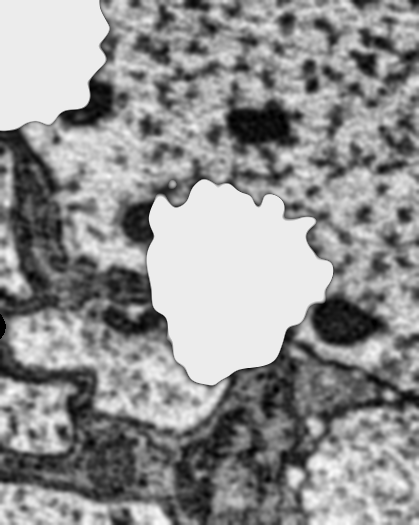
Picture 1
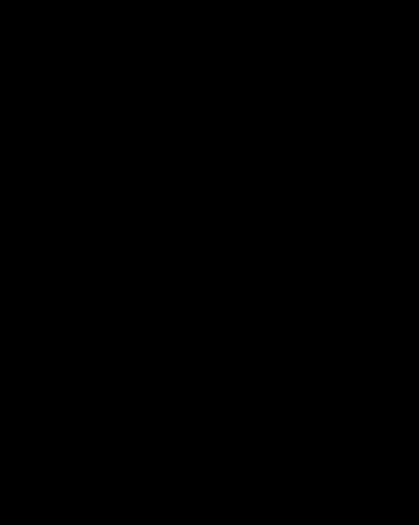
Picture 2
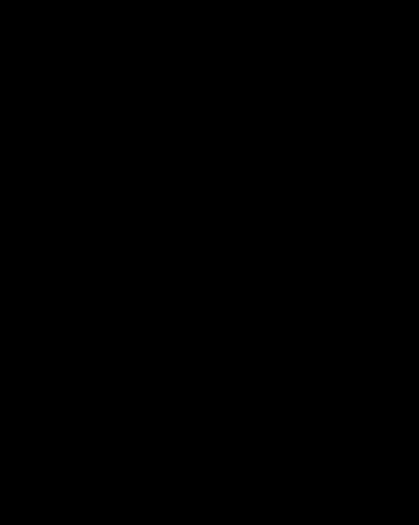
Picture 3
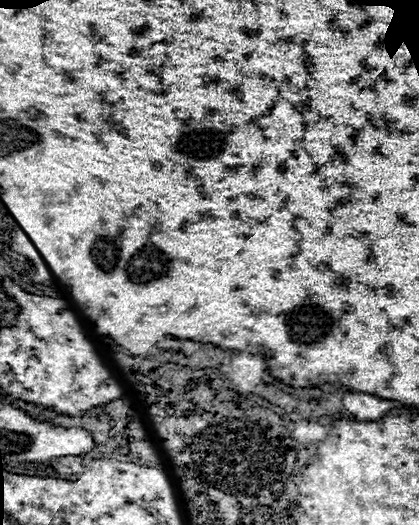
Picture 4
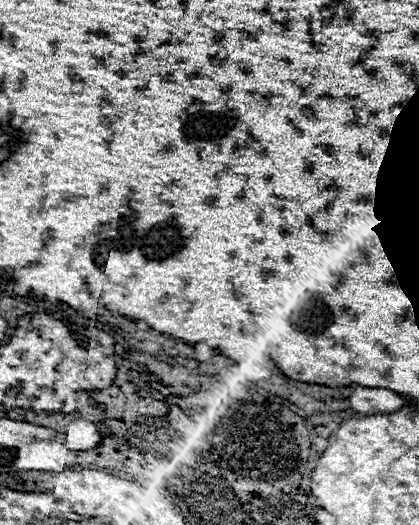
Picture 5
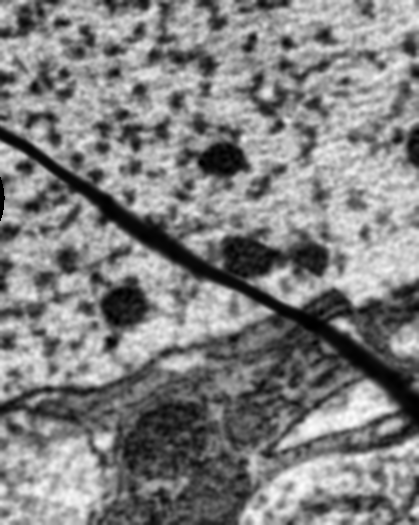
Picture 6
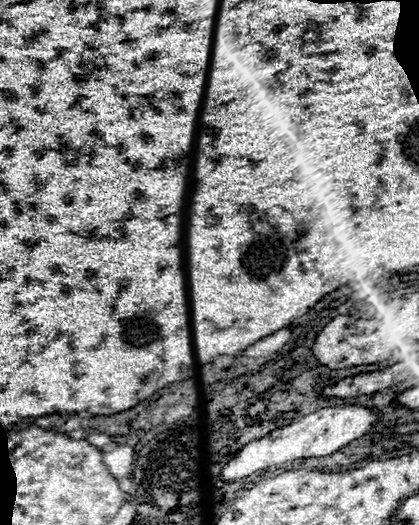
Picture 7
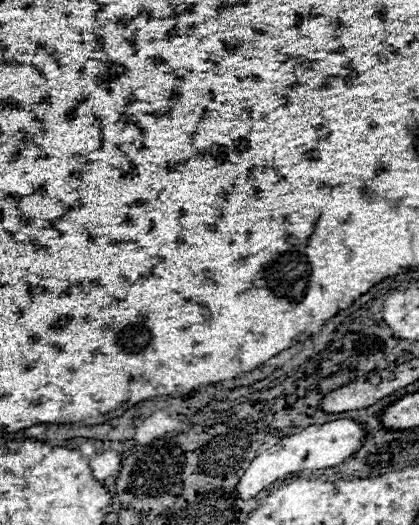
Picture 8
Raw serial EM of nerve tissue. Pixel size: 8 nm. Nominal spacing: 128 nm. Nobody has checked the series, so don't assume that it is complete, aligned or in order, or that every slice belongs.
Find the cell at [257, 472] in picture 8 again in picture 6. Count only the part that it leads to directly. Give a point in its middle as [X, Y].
[378, 395]

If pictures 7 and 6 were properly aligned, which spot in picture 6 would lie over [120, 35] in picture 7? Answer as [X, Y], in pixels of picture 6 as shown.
[118, 64]

